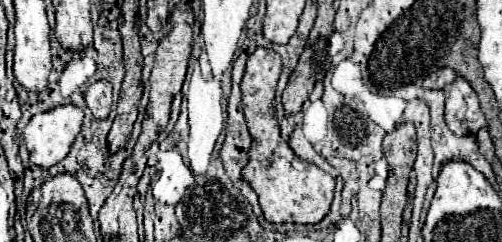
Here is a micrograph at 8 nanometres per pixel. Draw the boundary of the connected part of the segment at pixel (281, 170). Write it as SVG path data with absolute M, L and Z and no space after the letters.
M258 47L246 61L240 89L252 145L248 149L248 163L242 167L242 181L256 191L262 213L270 223L320 223L330 211L334 179L320 167L296 157L290 145L280 137L274 115L274 91L280 71L282 59L274 49Z

